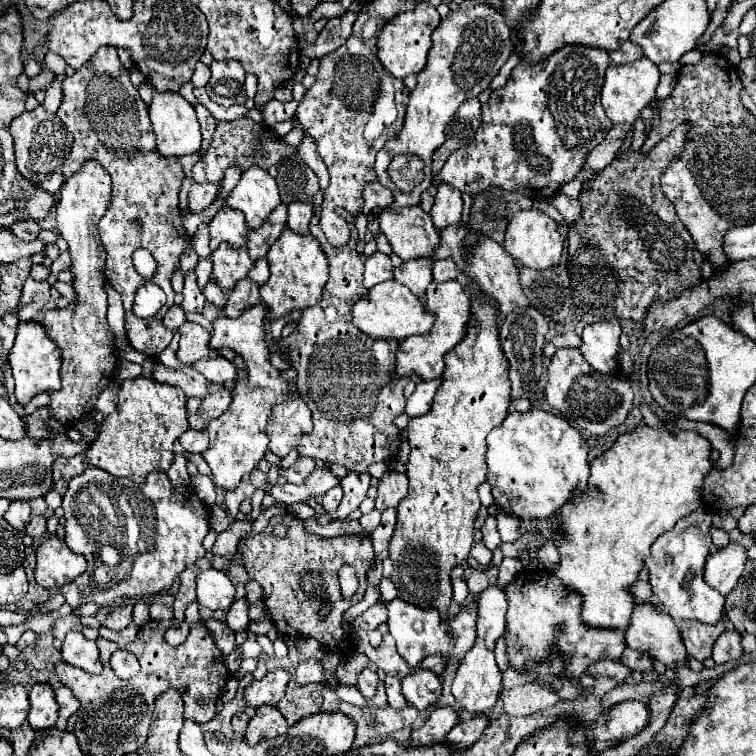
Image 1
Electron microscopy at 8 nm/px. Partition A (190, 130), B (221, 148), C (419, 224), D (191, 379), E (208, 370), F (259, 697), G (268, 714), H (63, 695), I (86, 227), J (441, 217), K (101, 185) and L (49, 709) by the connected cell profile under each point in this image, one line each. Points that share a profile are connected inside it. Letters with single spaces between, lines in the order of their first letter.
A
B
C
D
E
F
G
H
I K
J
L

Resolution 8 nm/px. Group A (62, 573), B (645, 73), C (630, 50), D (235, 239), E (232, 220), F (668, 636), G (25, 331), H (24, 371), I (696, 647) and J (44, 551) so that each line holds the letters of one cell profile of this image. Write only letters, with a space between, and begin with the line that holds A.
A J
B
C
D E
F
G H
I

